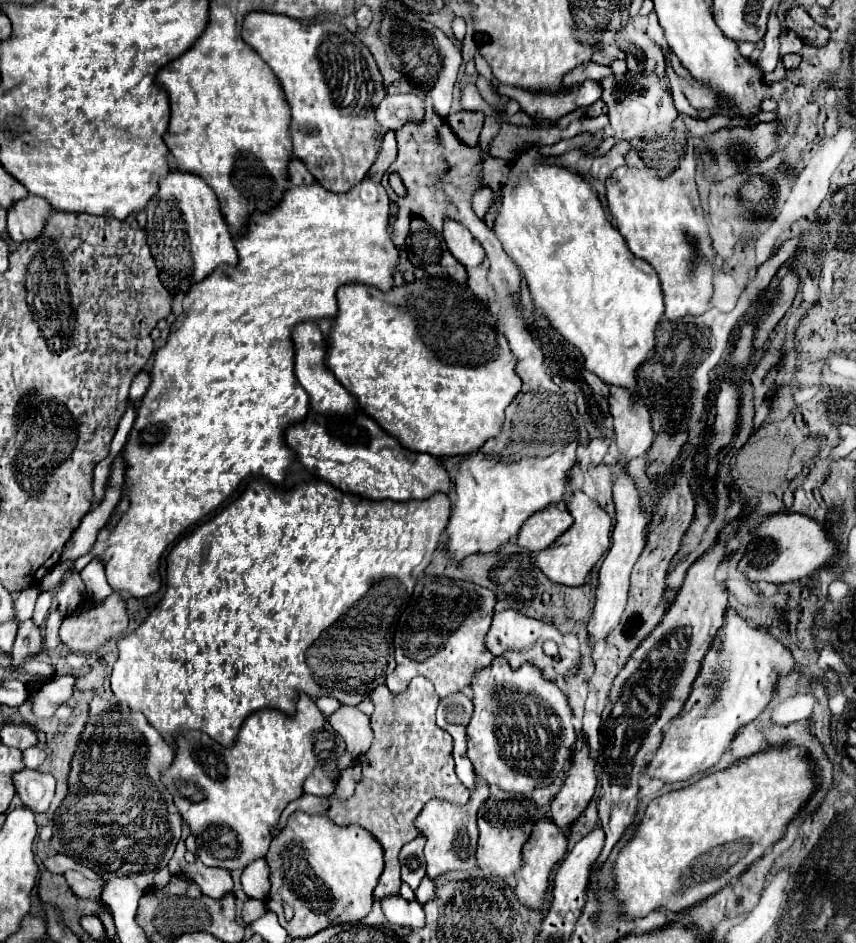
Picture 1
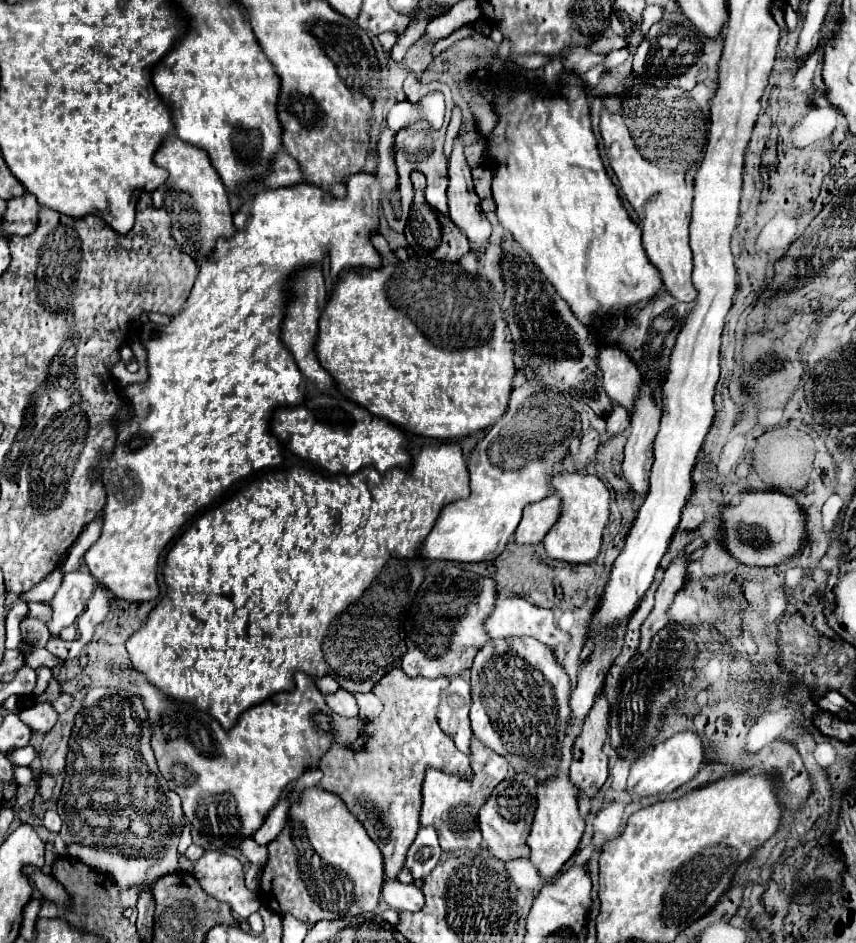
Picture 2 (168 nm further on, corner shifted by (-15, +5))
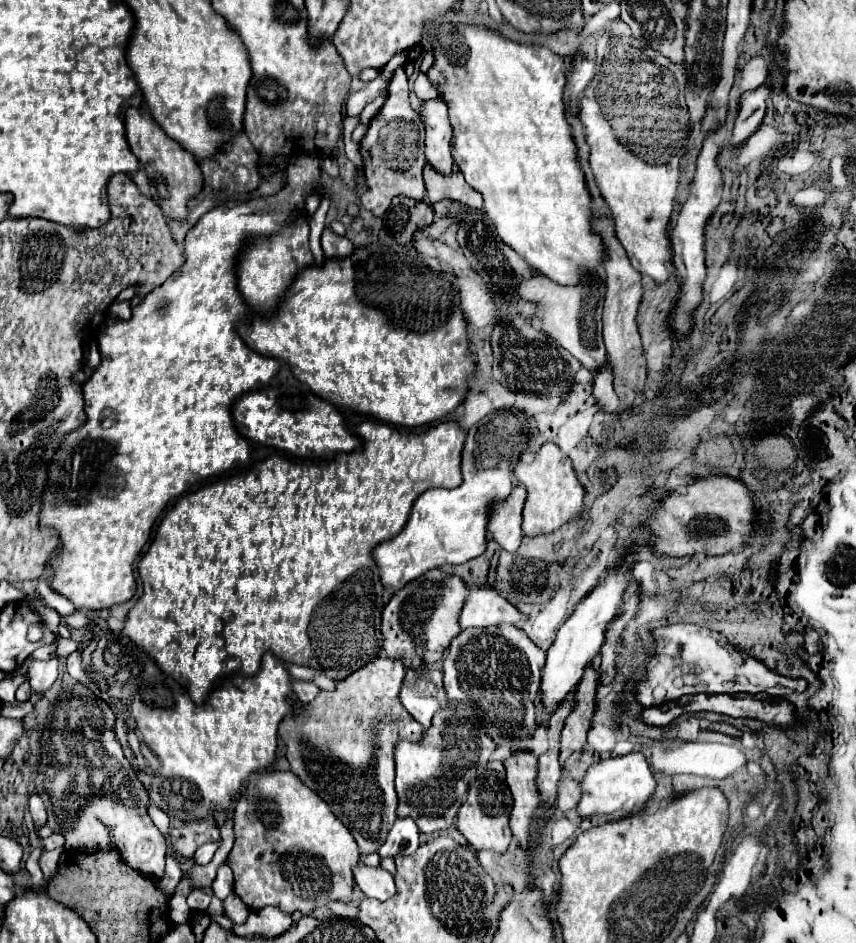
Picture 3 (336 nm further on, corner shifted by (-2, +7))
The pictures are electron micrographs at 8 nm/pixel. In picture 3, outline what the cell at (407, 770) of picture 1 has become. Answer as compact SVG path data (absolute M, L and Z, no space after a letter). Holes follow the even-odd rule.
M378 658L366 664L366 668L350 674L350 678L336 682L334 692L322 692L318 700L306 704L306 708L302 708L298 714L286 718L280 728L292 772L332 808L338 820L352 832L362 854L376 852L384 844L384 838L398 818L398 796L394 790L396 744L400 740L422 742L426 732L422 724L418 724L400 702L404 674L406 672L402 664L388 658Z

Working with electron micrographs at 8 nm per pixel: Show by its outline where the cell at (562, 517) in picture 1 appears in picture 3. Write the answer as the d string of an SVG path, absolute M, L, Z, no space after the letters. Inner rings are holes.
M516 486L514 492L494 508L490 516L492 538L508 552L516 552L522 542L522 510L526 502L526 488Z

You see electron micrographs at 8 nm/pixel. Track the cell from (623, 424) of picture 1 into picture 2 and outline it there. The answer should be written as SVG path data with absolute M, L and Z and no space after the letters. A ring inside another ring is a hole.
M617 346L599 348L597 366L603 372L603 388L609 398L629 412L633 412L633 404L639 394L639 370L635 362Z

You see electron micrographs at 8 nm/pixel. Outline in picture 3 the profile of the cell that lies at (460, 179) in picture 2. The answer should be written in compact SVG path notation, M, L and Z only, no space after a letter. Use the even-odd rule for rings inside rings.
M440 98L426 100L420 110L422 122L426 124L426 160L440 172L452 174L452 154L450 154L450 138L452 128L448 122L448 106Z

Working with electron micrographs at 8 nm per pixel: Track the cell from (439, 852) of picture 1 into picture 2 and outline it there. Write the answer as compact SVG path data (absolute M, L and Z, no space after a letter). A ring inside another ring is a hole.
M477 738L471 740L469 760L473 770L469 780L433 768L427 768L427 776L423 778L423 806L419 820L423 826L433 826L437 830L439 844L445 852L469 852L479 848L483 838L477 822L477 812L483 806L485 798L491 796L491 790L509 774L507 760L493 750L487 750L487 746L483 746L483 742L479 742Z

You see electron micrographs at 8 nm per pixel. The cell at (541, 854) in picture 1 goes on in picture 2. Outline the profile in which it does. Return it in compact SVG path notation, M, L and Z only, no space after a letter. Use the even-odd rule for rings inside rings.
M557 774L557 776L551 776L537 784L537 810L535 810L533 828L527 838L527 844L531 848L529 858L545 880L553 880L559 874L561 866L575 854L575 850L581 842L585 822L577 812L575 794L577 792L571 786L567 774Z

